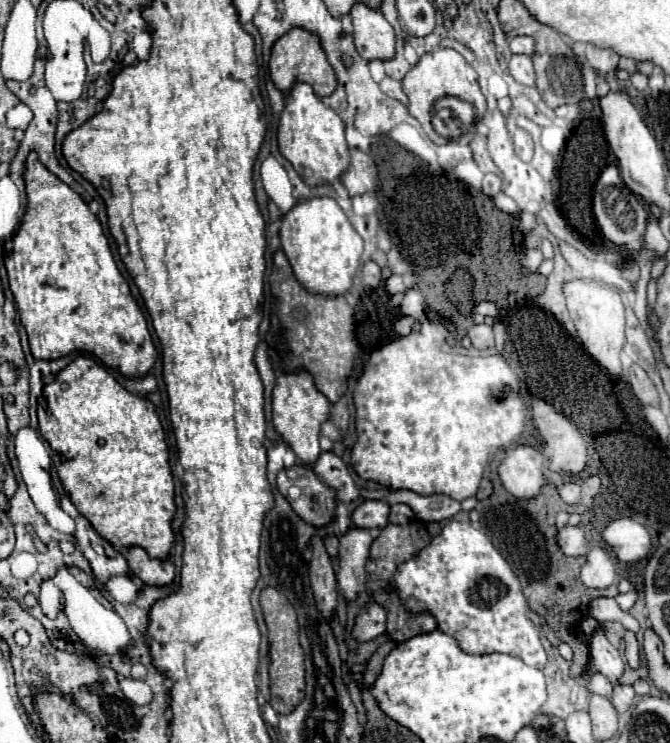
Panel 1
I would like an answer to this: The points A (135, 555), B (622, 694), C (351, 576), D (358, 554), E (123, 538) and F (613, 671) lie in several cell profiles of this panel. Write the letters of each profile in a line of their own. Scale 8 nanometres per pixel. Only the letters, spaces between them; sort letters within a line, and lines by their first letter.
A
B
C D
E
F

